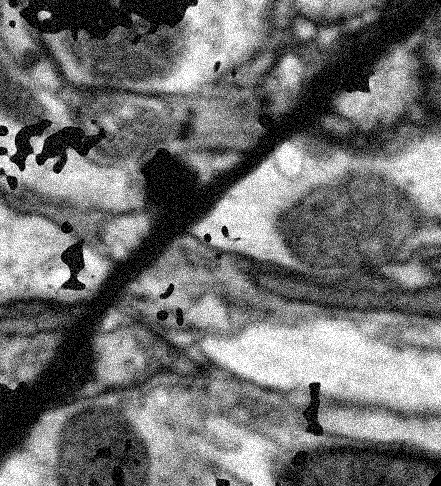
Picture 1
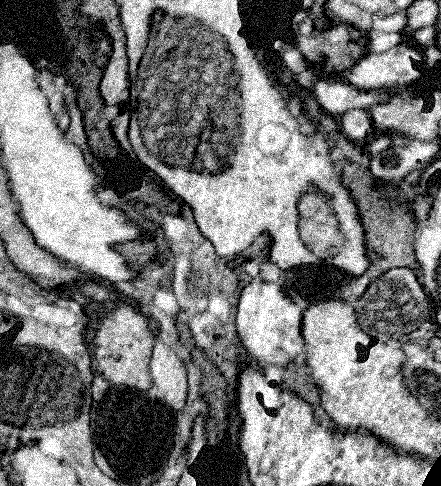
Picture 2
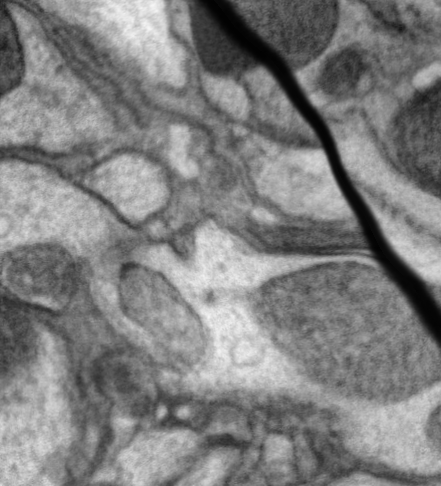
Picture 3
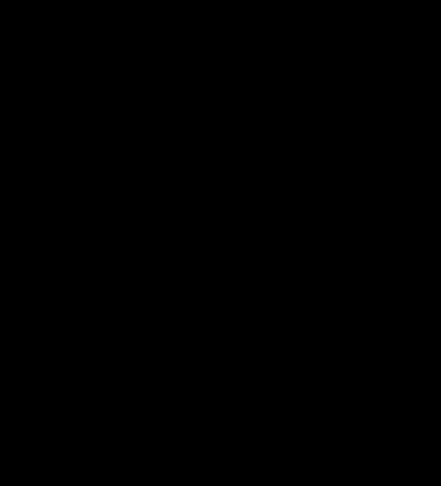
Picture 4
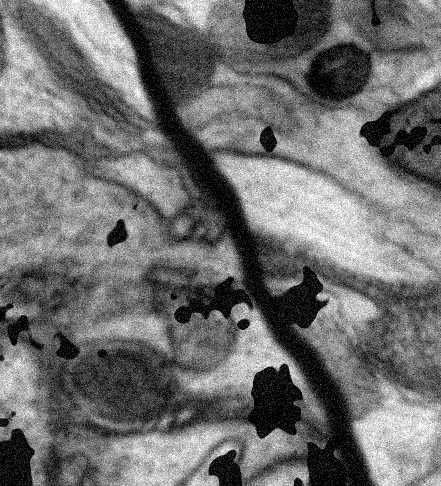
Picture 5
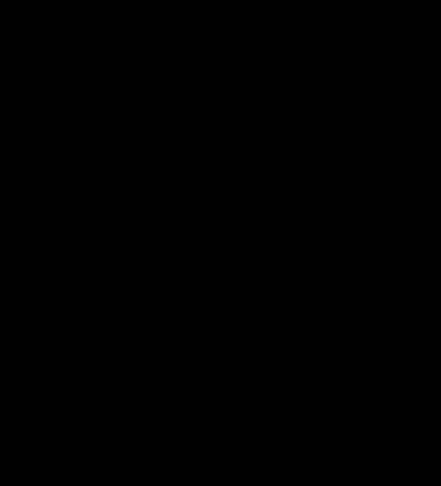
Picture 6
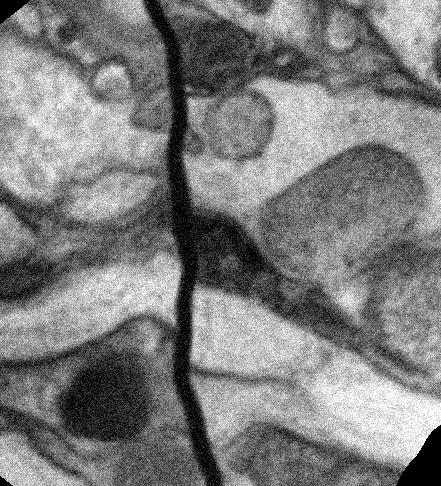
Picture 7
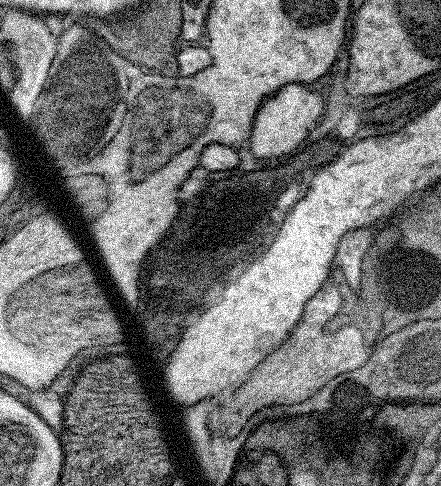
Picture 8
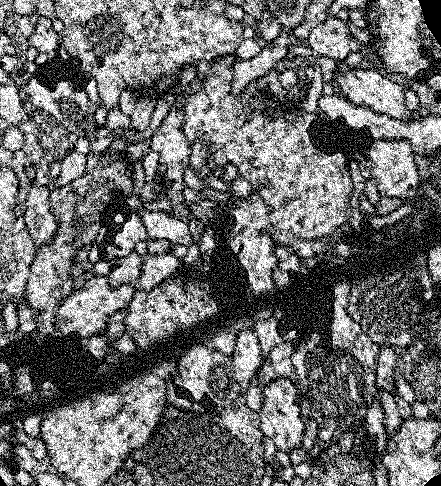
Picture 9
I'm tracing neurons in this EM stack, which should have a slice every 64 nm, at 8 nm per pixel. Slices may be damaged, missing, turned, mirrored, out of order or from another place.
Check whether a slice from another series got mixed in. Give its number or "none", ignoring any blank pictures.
9

